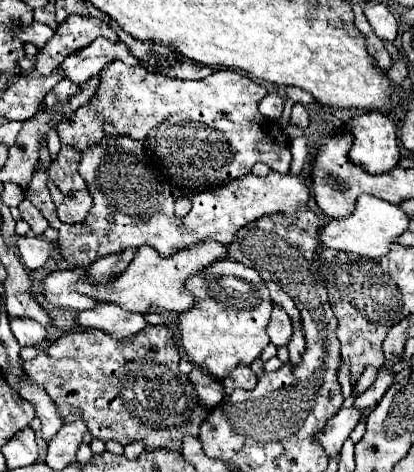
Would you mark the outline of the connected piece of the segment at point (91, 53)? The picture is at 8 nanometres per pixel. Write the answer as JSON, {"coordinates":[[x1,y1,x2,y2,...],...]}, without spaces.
{"coordinates":[[95,40,87,48,83,48,79,54,69,56,63,62,63,72,67,78,71,78,75,84,81,84,89,80,91,76,97,76,107,60,123,60,125,64,139,64,135,62,135,56,131,54,129,46,119,42,109,42,109,40]]}

